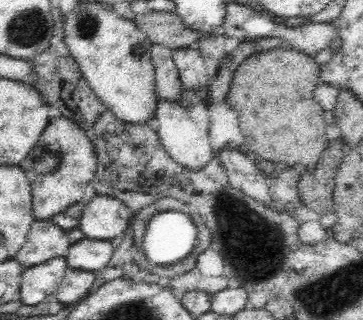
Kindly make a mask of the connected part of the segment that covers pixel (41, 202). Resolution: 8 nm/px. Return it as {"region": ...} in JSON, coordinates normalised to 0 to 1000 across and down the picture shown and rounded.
{"region":[[[168,363],[138,372],[135,397],[118,409],[102,459],[63,503],[58,528],[91,584],[96,684],[135,688],[234,616],[234,591],[267,541],[264,472],[237,406]]]}

